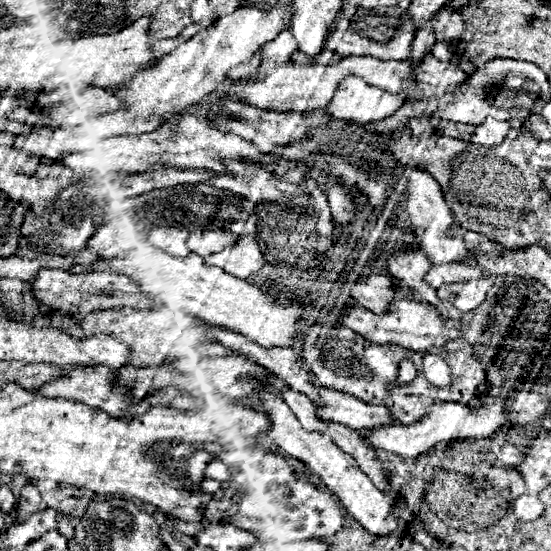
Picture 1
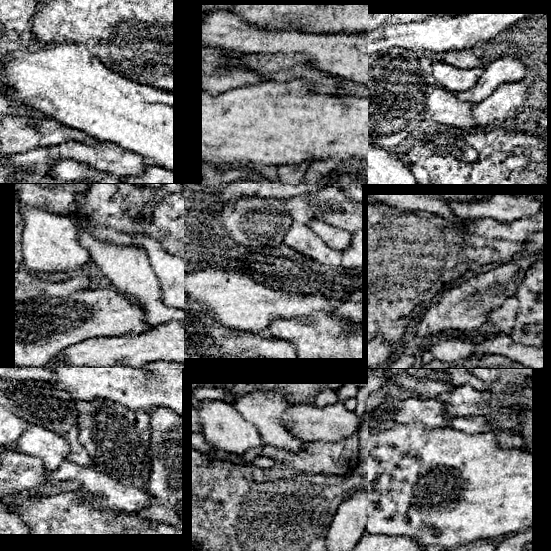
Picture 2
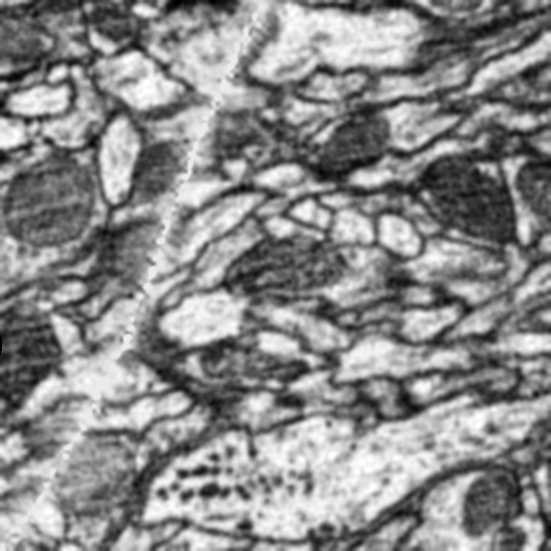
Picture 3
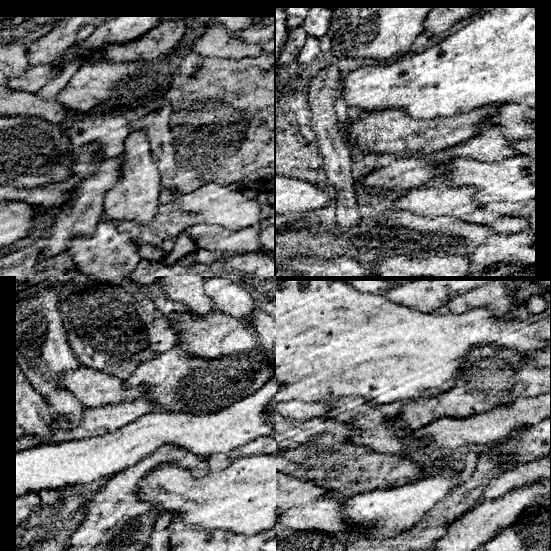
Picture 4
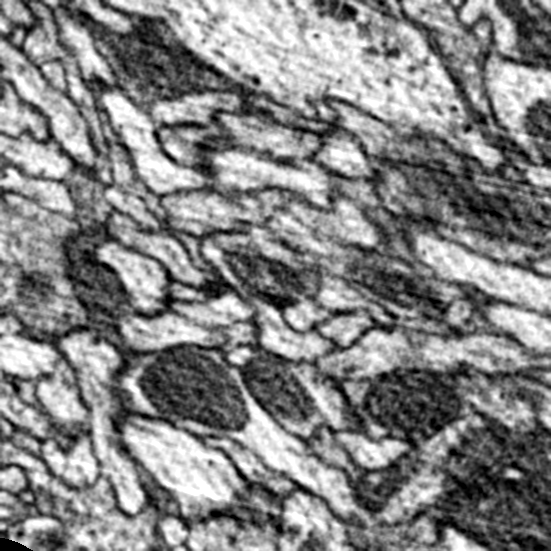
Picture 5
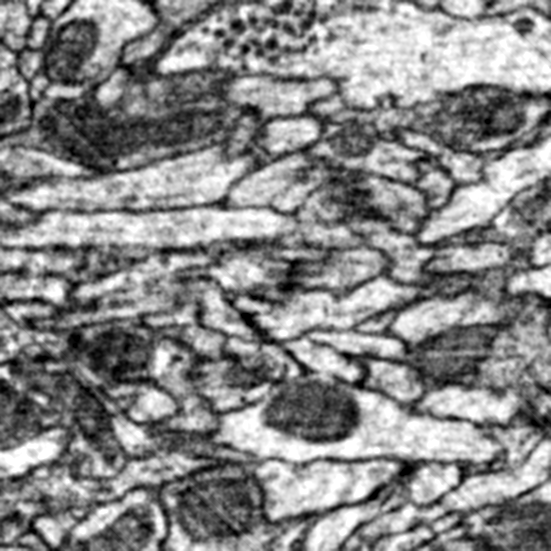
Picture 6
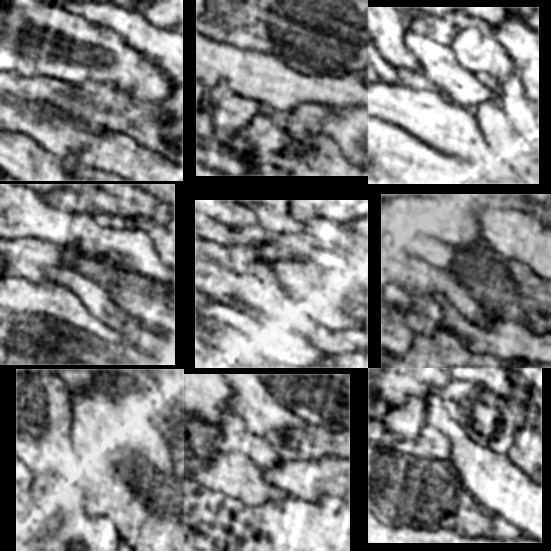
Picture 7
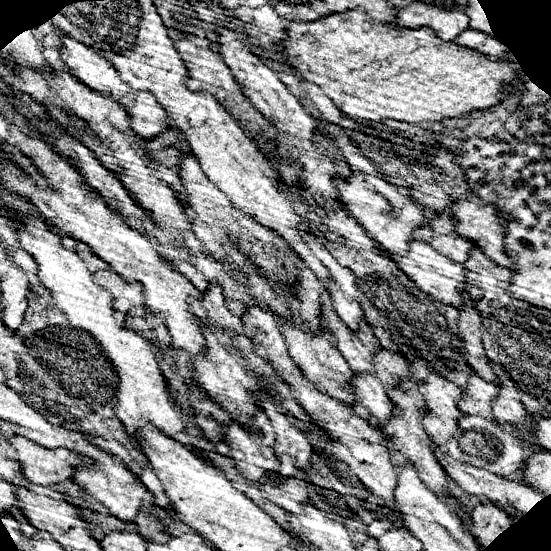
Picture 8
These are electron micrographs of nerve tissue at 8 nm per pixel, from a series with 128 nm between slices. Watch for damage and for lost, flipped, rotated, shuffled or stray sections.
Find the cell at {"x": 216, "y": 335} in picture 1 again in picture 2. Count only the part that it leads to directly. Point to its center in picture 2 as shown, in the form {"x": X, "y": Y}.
{"x": 402, "y": 261}

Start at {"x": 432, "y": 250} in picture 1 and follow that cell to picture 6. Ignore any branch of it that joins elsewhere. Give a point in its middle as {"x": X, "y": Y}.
{"x": 426, "y": 482}

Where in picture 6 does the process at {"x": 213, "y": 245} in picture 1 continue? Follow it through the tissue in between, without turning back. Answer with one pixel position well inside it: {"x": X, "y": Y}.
{"x": 323, "y": 358}

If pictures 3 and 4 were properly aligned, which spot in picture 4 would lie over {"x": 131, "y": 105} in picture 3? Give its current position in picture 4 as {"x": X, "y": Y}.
{"x": 106, "y": 217}

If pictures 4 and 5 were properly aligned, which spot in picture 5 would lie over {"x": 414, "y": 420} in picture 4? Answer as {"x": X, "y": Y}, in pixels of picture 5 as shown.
{"x": 204, "y": 94}

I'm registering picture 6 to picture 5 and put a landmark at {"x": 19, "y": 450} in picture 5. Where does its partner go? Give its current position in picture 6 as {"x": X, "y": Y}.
{"x": 446, "y": 534}

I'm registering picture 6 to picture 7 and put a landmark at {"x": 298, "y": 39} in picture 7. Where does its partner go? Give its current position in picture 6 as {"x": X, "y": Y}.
{"x": 208, "y": 489}

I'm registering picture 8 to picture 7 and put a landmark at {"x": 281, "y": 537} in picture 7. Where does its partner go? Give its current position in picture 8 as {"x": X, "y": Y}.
{"x": 523, "y": 223}

